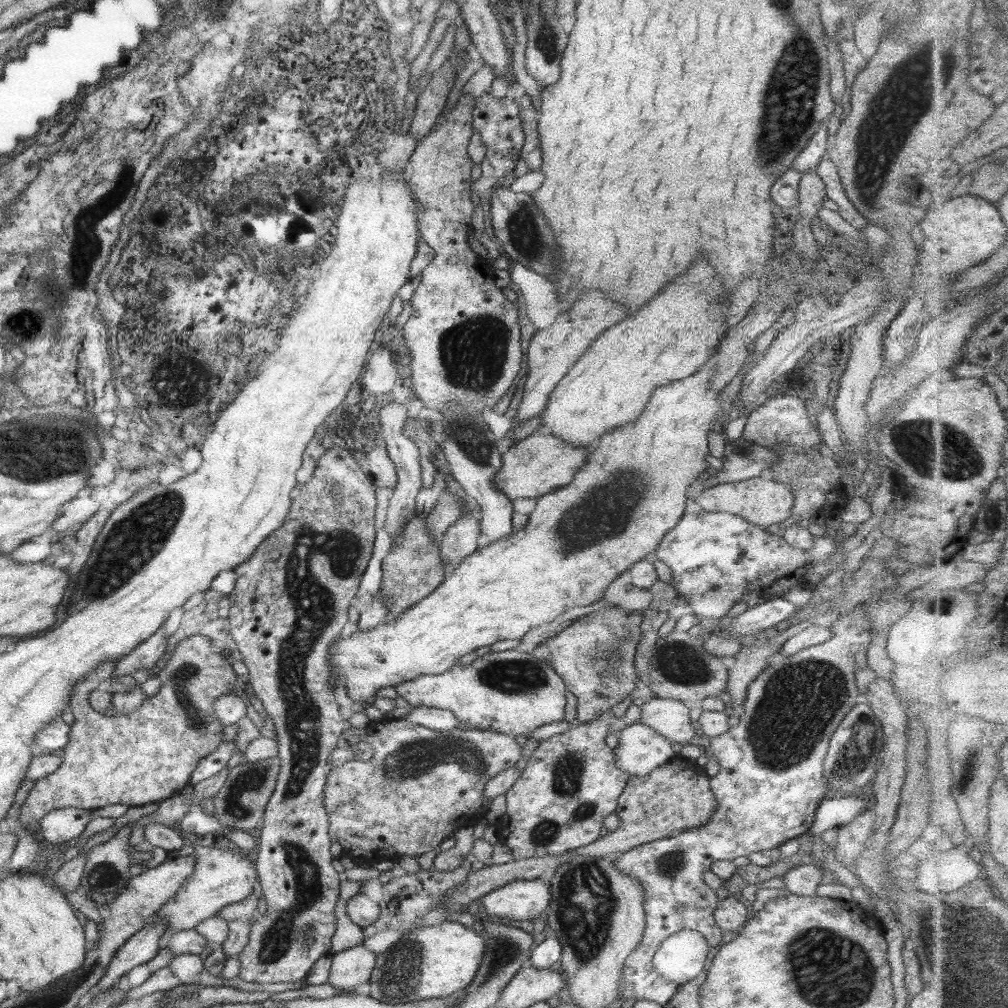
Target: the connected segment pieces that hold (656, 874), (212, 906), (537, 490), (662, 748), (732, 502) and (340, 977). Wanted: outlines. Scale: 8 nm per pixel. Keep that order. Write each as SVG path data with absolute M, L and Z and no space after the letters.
M858 606L838 614L829 629L831 637L823 641L823 644L807 647L803 652L797 651L791 656L775 653L773 658L778 661L764 667L755 680L748 684L745 700L738 713L737 725L727 728L715 738L710 738L712 756L719 764L715 776L709 777L709 789L716 801L716 810L712 816L697 829L689 829L685 833L635 846L611 859L622 874L639 882L643 889L642 908L645 916L642 938L625 959L621 971L617 1002L633 998L635 1001L651 1000L663 1006L675 994L678 985L654 974L652 968L652 957L669 934L685 928L699 932L709 948L720 945L724 940L723 930L715 924L712 913L718 903L717 896L701 882L702 873L706 872L713 862L732 861L751 852L775 849L787 840L795 839L809 831L816 809L827 792L827 783L821 775L821 762L831 732L851 708L862 702L862 697L855 688L854 672L856 668L866 666L865 652L873 638L869 619L864 616L864 608Z
M193 846L194 870L179 886L179 890L165 904L161 904L151 921L163 921L166 932L160 942L161 947L167 947L173 934L180 930L194 930L194 926L206 918L215 916L221 908L229 904L241 902L258 888L258 879L253 863L247 856L233 850L205 848Z
M546 431L533 432L525 439L517 441L513 444L502 447L501 451L501 469L495 474L493 485L495 489L501 491L509 500L515 500L518 498L538 498L544 494L550 493L555 489L561 489L565 485L569 484L573 479L573 476L580 470L586 461L586 455L589 452L585 452L583 447L573 447L571 443L559 439L547 433Z
M641 722L621 728L617 735L615 766L630 776L645 776L676 754L667 738Z
M755 477L741 482L725 483L696 491L694 501L705 512L731 513L755 526L765 529L771 524L779 524L789 516L794 496L783 483Z
M362 944L336 953L331 959L327 982L339 989L338 994L353 992L359 984L369 982L376 957Z

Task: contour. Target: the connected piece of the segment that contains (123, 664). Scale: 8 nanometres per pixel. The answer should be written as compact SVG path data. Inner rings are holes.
M159 627L144 642L139 643L129 654L119 657L113 664L111 677L132 676L134 672L147 667L151 669L155 662L161 658L163 650L167 646L167 639L163 633L163 627Z

